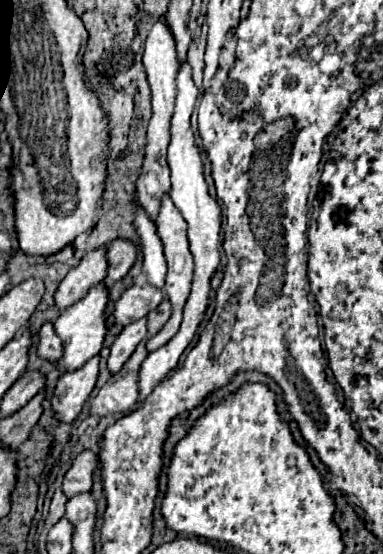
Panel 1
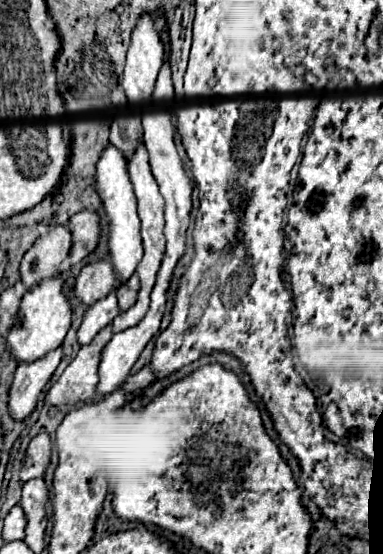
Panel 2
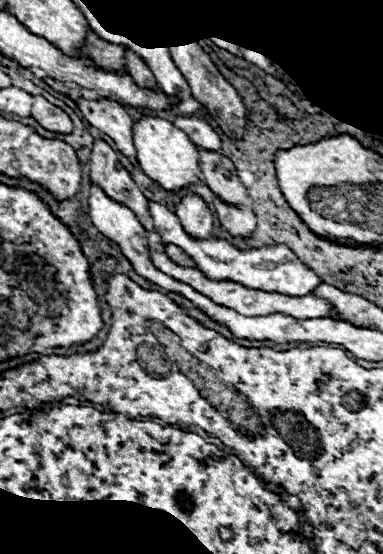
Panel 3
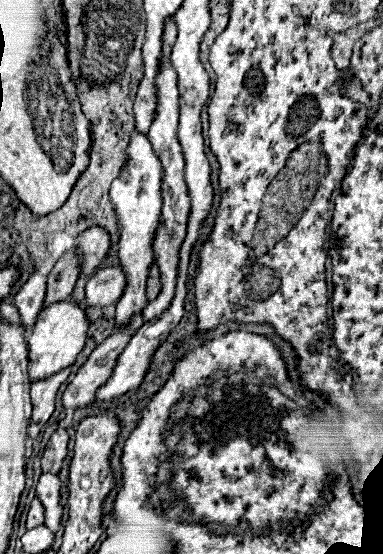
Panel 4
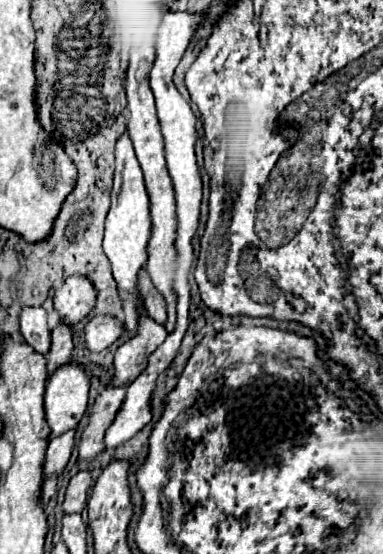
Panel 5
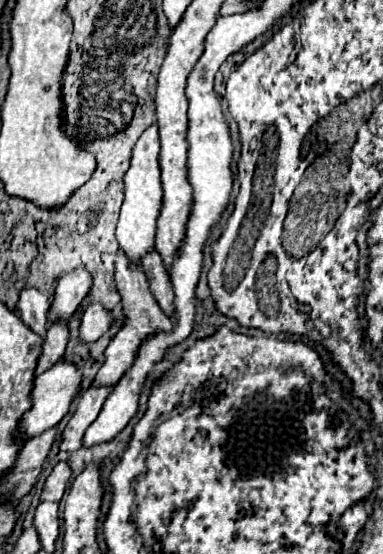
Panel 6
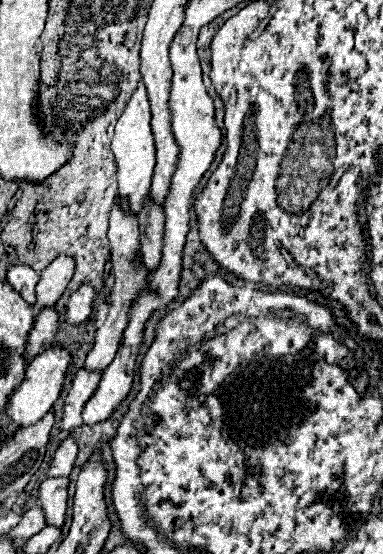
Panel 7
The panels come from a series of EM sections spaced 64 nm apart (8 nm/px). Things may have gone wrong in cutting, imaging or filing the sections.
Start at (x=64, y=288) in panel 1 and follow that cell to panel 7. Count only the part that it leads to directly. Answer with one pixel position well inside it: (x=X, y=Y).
(x=40, y=337)

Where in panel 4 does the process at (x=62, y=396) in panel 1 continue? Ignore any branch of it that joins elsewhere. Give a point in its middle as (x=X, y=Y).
(x=44, y=394)

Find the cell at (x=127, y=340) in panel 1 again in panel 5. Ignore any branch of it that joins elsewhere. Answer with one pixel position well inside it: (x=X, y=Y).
(x=128, y=230)

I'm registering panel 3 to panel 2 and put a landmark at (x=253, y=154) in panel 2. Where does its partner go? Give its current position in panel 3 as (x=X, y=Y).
(x=268, y=415)

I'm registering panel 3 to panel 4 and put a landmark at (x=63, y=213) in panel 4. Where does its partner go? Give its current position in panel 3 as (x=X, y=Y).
(x=274, y=185)

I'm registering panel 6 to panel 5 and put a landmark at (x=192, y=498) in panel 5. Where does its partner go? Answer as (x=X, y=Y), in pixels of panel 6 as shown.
(x=180, y=499)

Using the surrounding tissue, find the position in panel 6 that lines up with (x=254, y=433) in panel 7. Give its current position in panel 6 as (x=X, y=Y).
(x=253, y=467)

